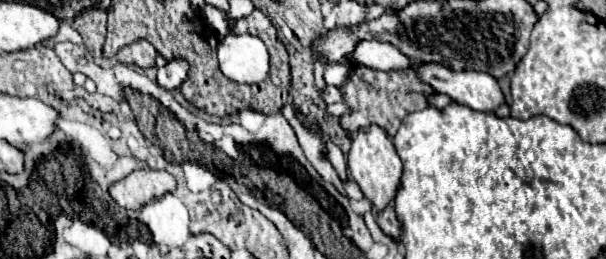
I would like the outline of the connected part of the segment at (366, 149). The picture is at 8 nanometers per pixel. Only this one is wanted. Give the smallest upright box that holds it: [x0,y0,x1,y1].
[348,125,402,211]

